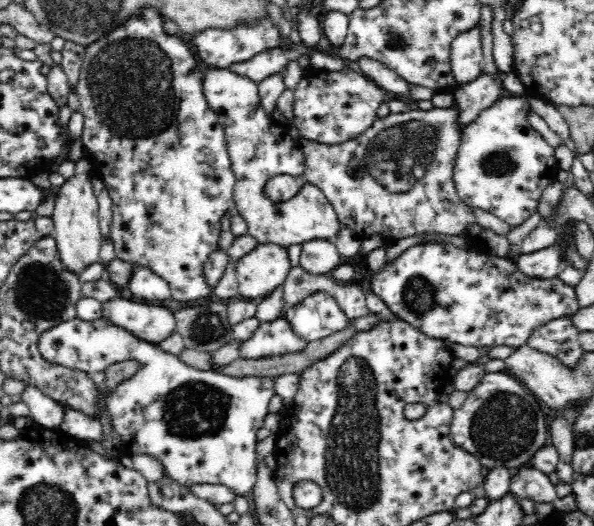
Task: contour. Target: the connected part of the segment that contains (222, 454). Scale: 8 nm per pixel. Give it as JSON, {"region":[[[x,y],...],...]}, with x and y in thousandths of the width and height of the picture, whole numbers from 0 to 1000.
{"region":[[[128,605],[99,614],[66,641],[64,663],[66,673],[88,694],[126,702],[152,715],[175,707],[189,692],[229,683],[234,705],[215,724],[207,724],[178,759],[190,816],[204,831],[207,863],[264,869],[278,888],[278,909],[293,911],[311,926],[320,928],[327,918],[380,922],[399,943],[419,943],[434,901],[433,823],[444,812],[444,797],[455,785],[453,768],[465,749],[463,721],[470,715],[399,719],[327,702],[308,690],[301,677],[274,667],[268,654],[232,644],[221,631],[187,616],[180,605],[162,610]]]}

